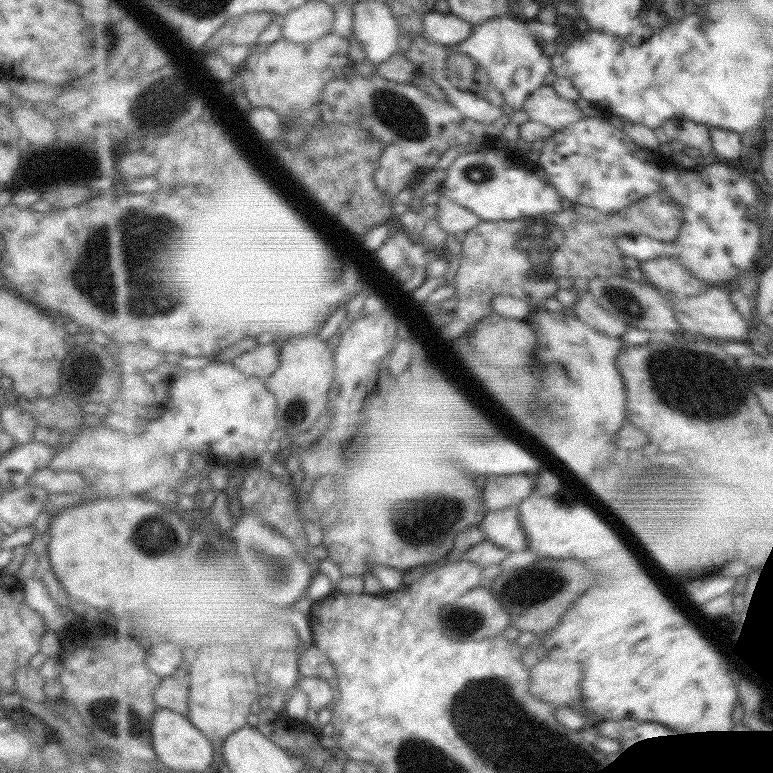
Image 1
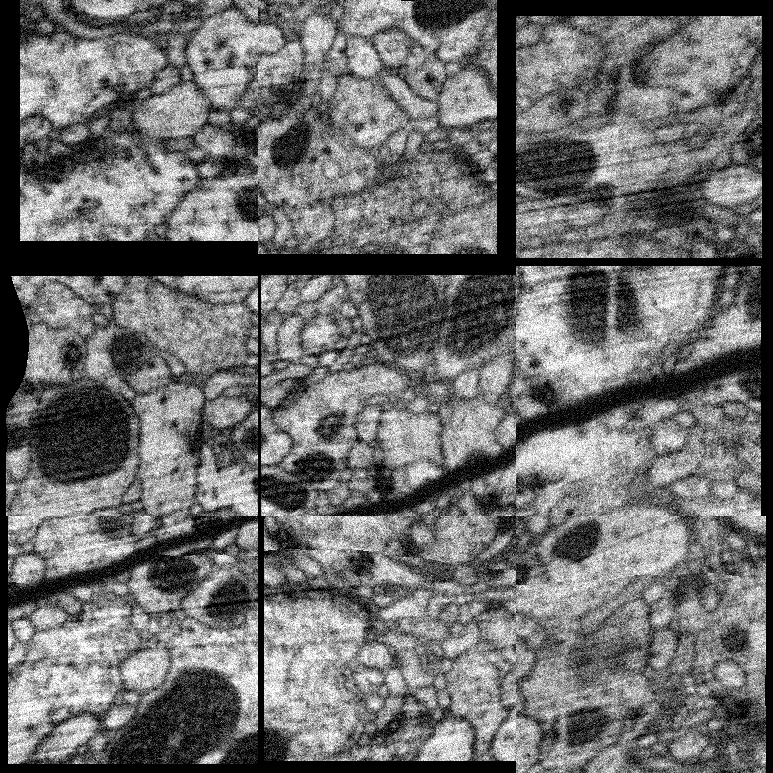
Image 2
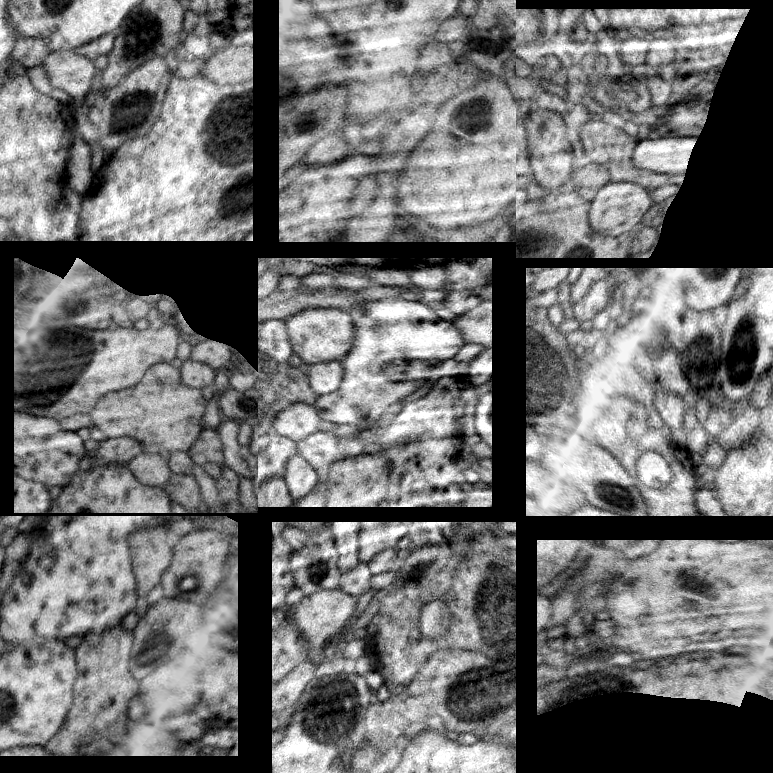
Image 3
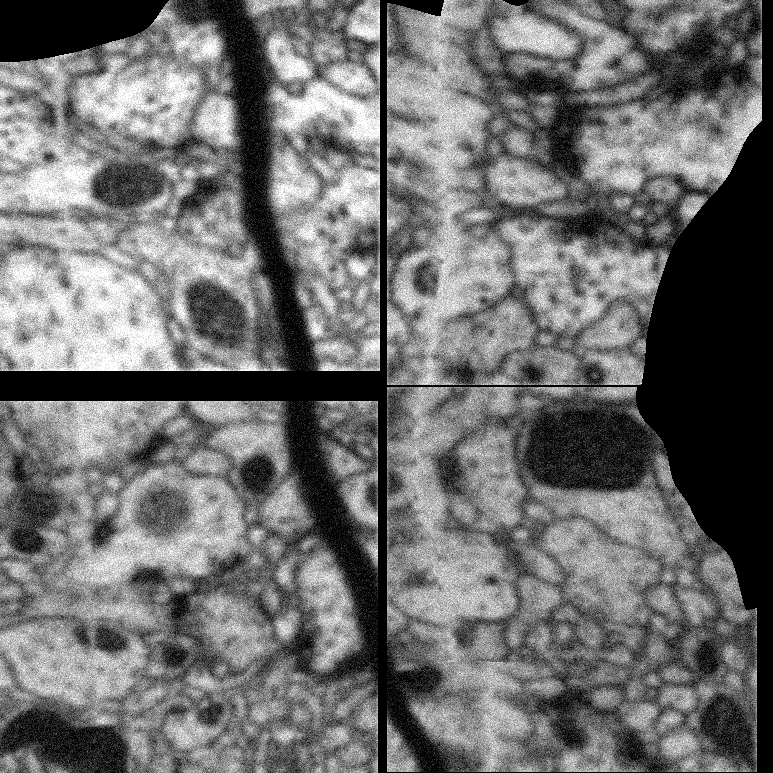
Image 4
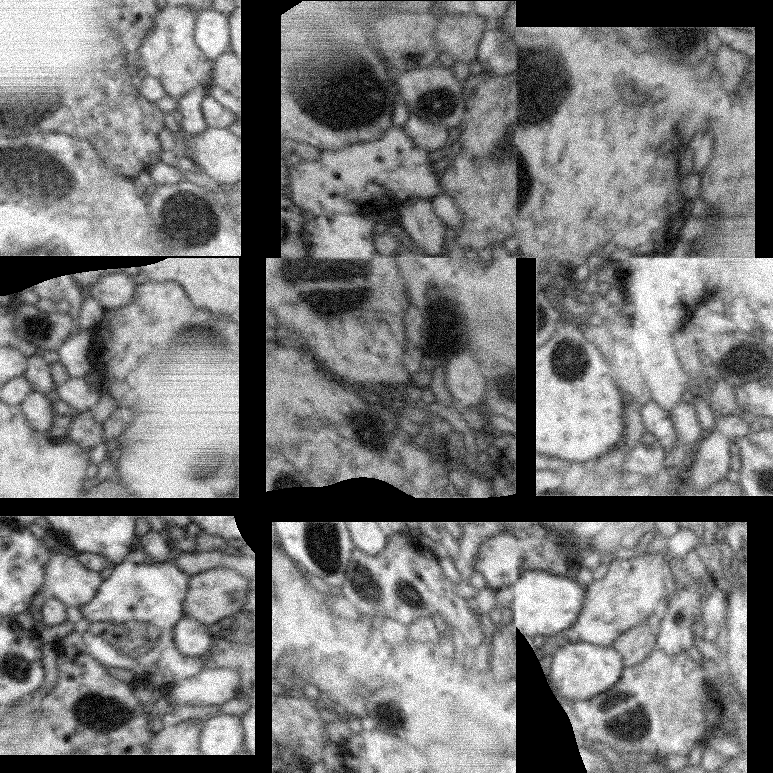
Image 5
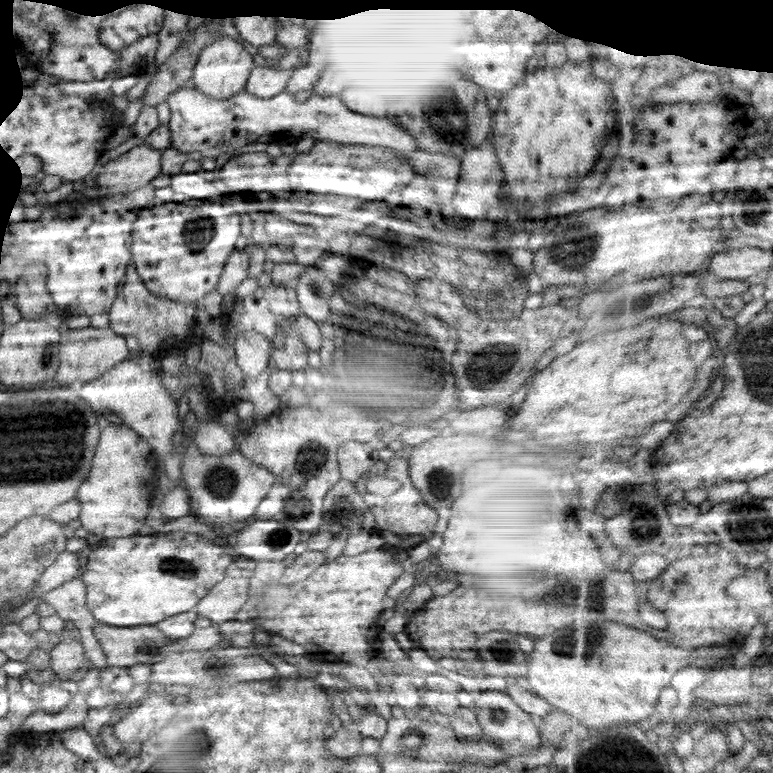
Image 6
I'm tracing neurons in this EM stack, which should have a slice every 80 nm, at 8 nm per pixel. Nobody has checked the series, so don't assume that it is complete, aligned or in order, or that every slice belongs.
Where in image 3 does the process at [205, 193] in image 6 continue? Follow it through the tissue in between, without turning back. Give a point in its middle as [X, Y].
[483, 366]

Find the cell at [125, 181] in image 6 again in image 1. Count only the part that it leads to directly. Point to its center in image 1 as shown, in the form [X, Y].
[546, 107]

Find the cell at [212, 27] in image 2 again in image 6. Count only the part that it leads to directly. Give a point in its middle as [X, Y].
[195, 124]

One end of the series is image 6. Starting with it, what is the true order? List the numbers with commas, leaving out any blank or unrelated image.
6, 4, 3, 2, 5, 1

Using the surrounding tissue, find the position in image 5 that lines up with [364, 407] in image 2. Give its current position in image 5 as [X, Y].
[441, 629]

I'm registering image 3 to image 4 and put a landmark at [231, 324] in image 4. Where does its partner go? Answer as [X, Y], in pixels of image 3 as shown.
[482, 689]

